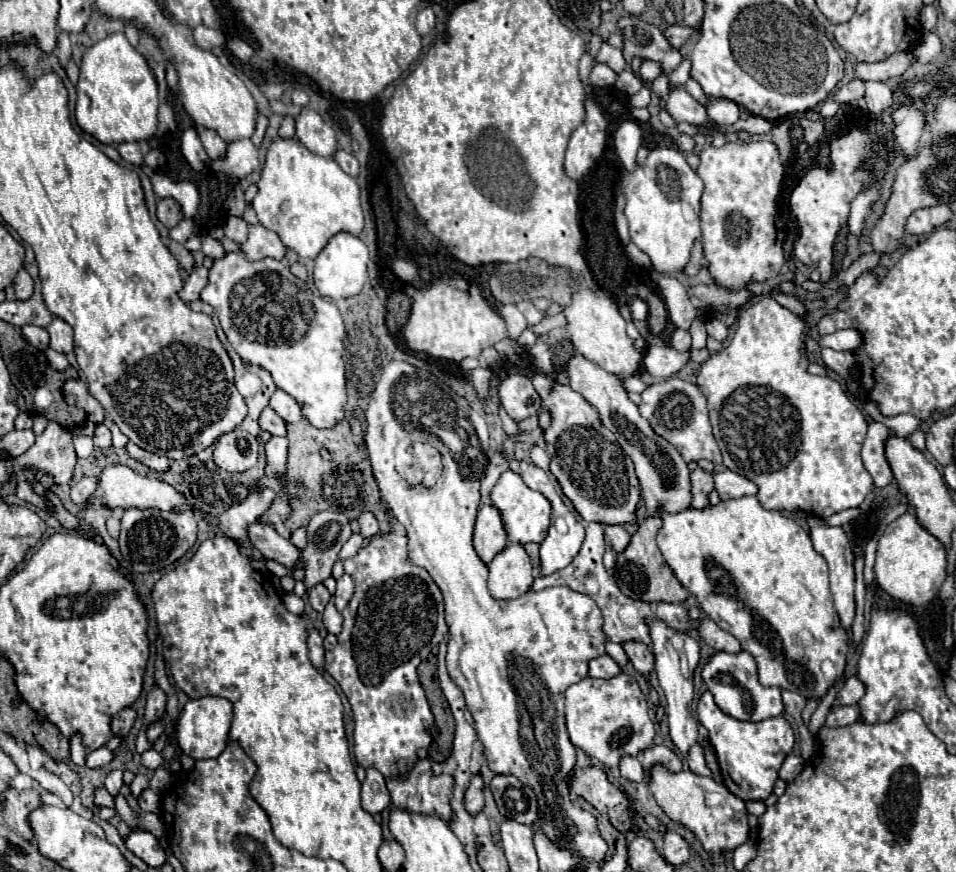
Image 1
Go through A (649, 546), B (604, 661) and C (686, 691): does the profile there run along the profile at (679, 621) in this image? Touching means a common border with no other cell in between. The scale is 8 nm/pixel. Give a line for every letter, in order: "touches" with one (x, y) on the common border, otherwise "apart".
A: touches (668, 602)
B: apart
C: touches (668, 625)

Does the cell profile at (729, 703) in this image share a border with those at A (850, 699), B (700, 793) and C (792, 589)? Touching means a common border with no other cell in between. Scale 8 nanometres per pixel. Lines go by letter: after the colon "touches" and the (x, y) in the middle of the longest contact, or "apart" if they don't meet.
A: apart
B: apart
C: touches (757, 671)

